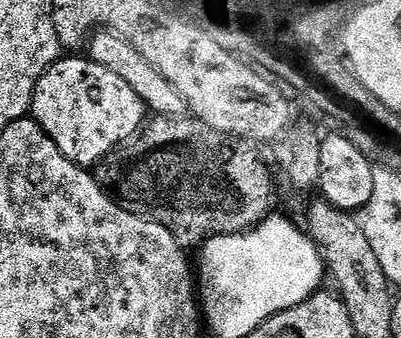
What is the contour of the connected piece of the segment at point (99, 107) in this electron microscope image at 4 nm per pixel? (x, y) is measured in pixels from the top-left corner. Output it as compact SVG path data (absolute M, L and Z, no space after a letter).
M61 57L49 67L48 72L36 81L30 115L71 163L85 169L95 168L100 160L112 154L125 141L131 140L146 122L146 108L138 93L134 93L134 89L130 89L130 85L126 85L122 77L110 73L110 69L93 63L87 57Z

